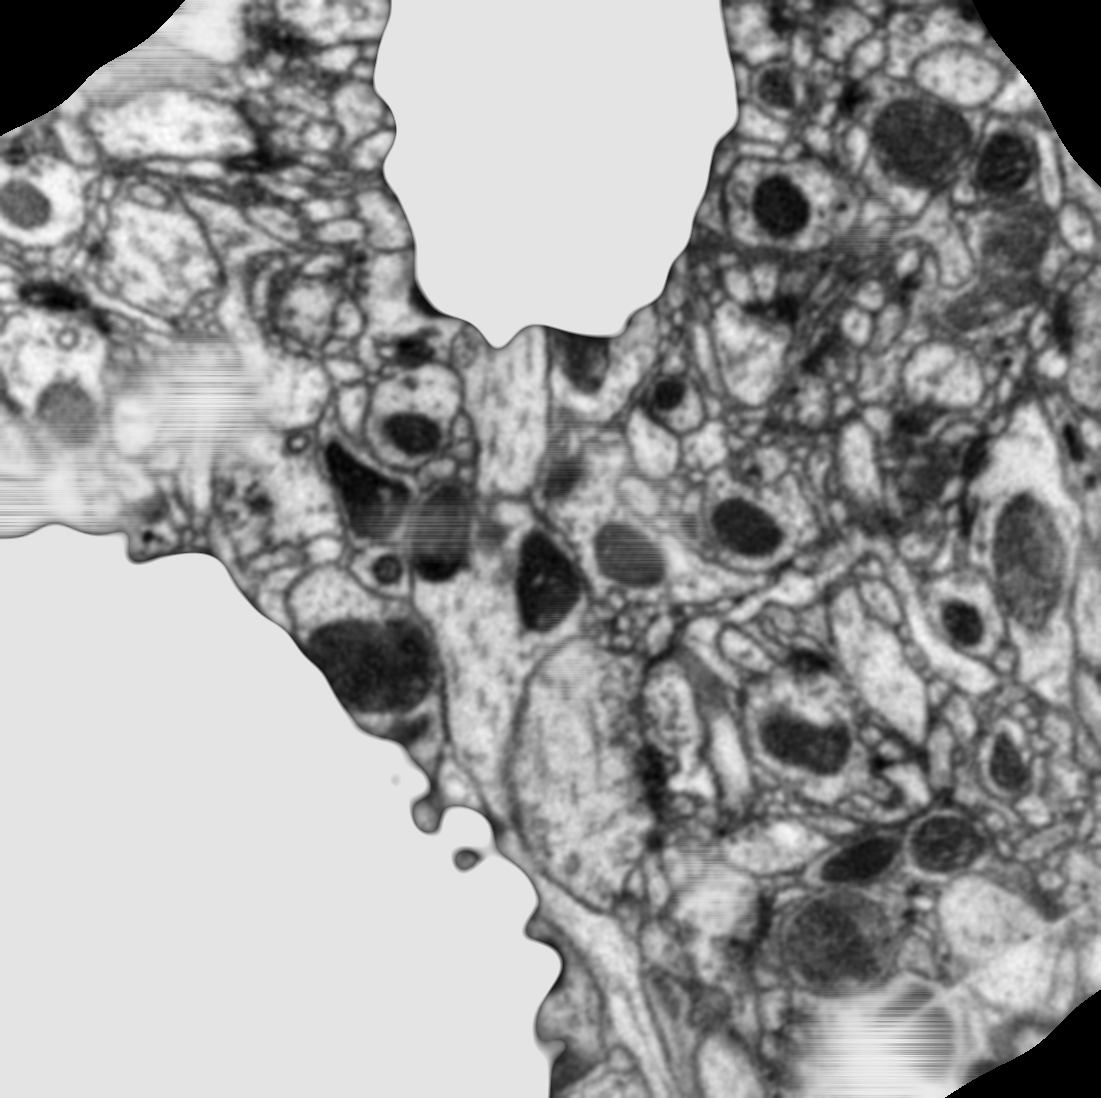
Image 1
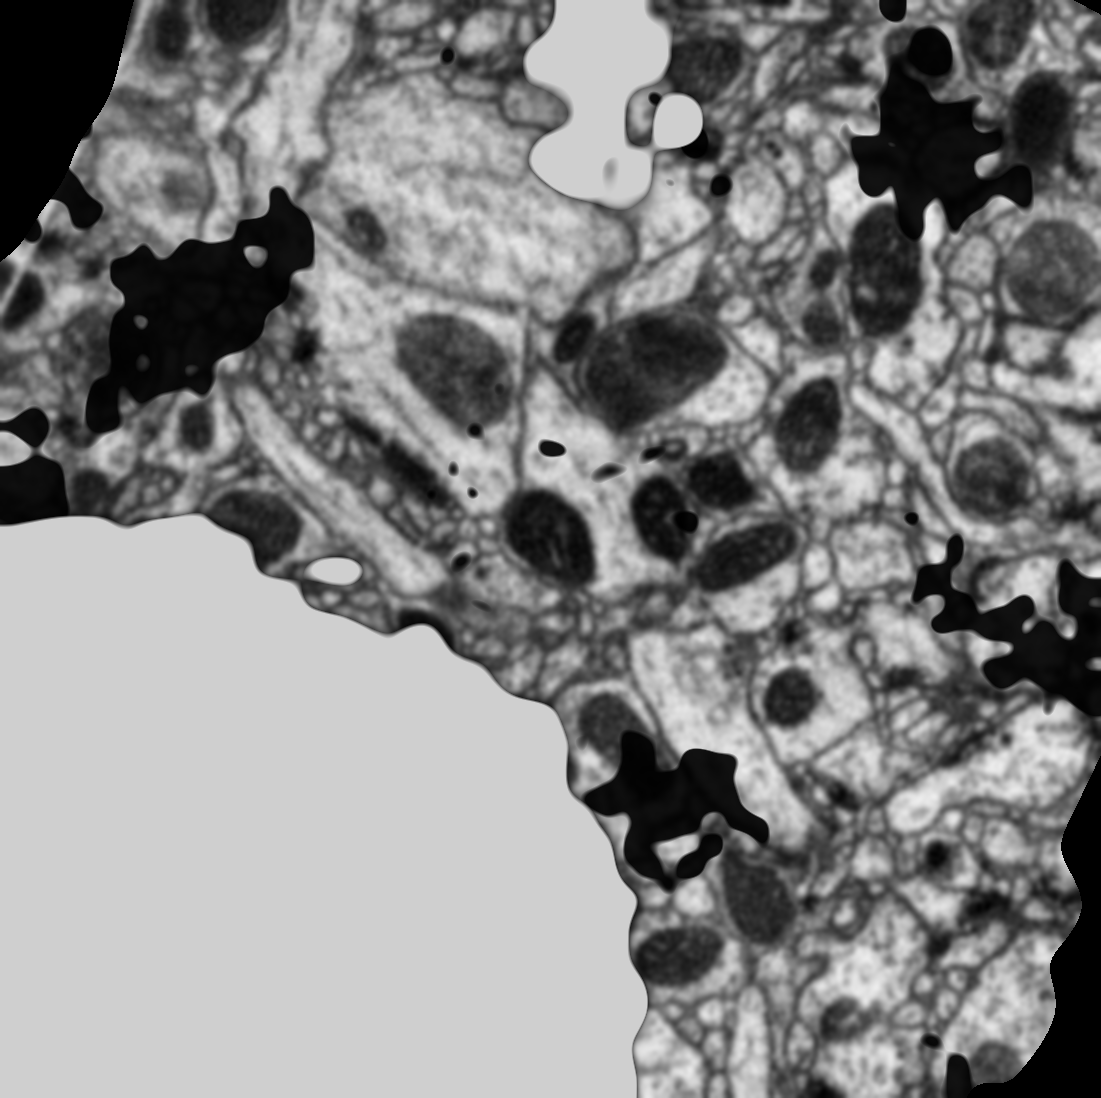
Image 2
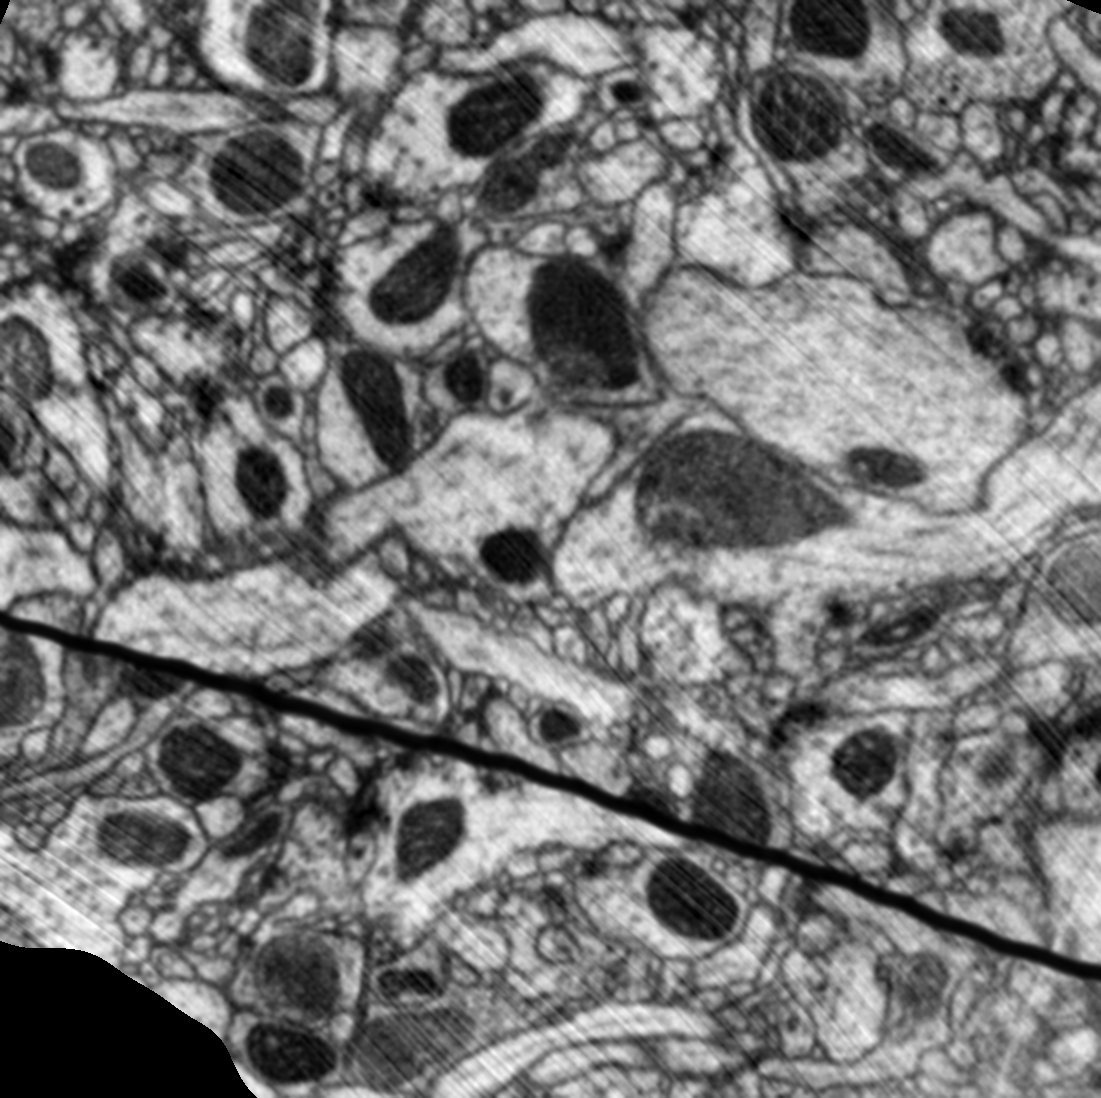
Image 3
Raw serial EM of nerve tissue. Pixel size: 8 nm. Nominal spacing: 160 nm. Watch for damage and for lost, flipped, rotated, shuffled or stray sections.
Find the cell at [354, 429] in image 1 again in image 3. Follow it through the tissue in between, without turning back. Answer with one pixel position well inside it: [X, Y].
[301, 368]

